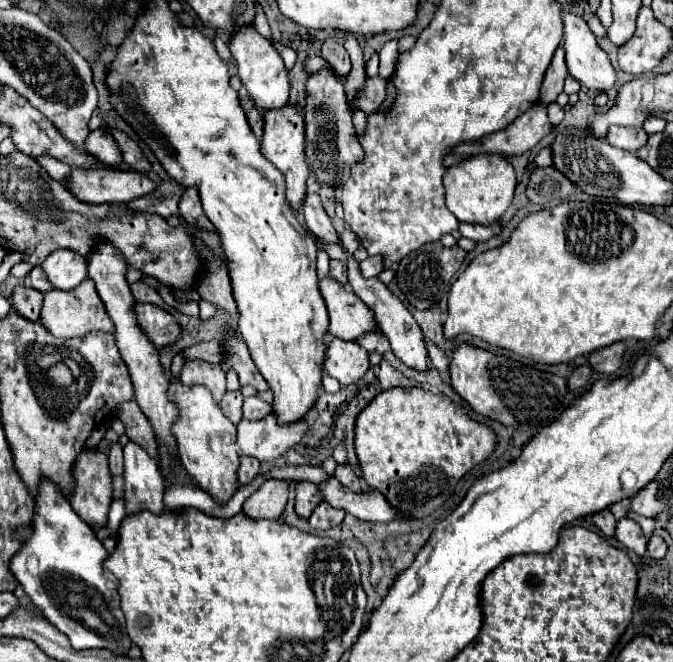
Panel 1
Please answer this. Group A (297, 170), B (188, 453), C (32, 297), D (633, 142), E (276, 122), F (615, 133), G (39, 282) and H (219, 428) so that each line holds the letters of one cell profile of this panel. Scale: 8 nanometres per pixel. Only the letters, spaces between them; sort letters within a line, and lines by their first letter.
A E
B H
C
D F
G

